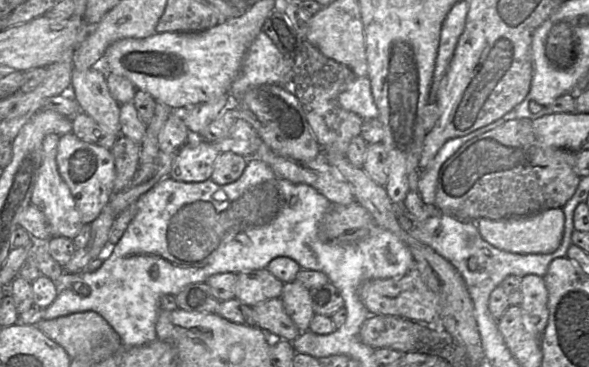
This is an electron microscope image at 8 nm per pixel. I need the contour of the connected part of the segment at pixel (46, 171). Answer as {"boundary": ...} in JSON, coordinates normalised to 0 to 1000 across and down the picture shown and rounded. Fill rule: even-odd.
{"boundary":[[[87,362],[76,371],[71,390],[71,444],[54,523],[53,556],[66,567],[75,583],[83,613],[88,646],[109,643],[126,651],[136,632],[141,605],[131,569],[127,542],[97,452],[97,392],[102,371]]]}

